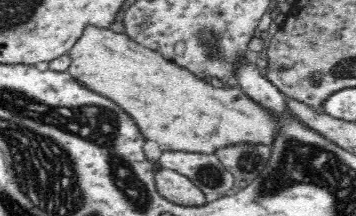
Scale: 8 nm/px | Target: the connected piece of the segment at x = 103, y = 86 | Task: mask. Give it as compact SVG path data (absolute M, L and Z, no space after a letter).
M95 26L85 27L82 36L69 51L71 67L69 74L77 82L85 84L89 90L104 95L117 105L121 105L139 125L141 133L157 141L161 153L164 151L185 151L197 154L214 154L222 147L237 144L259 144L271 149L276 135L281 131L281 120L275 112L267 110L249 98L237 83L229 83L223 87L214 87L210 82L193 74L185 68L177 66L165 59L159 52L141 46L127 34L116 33L111 29Z

